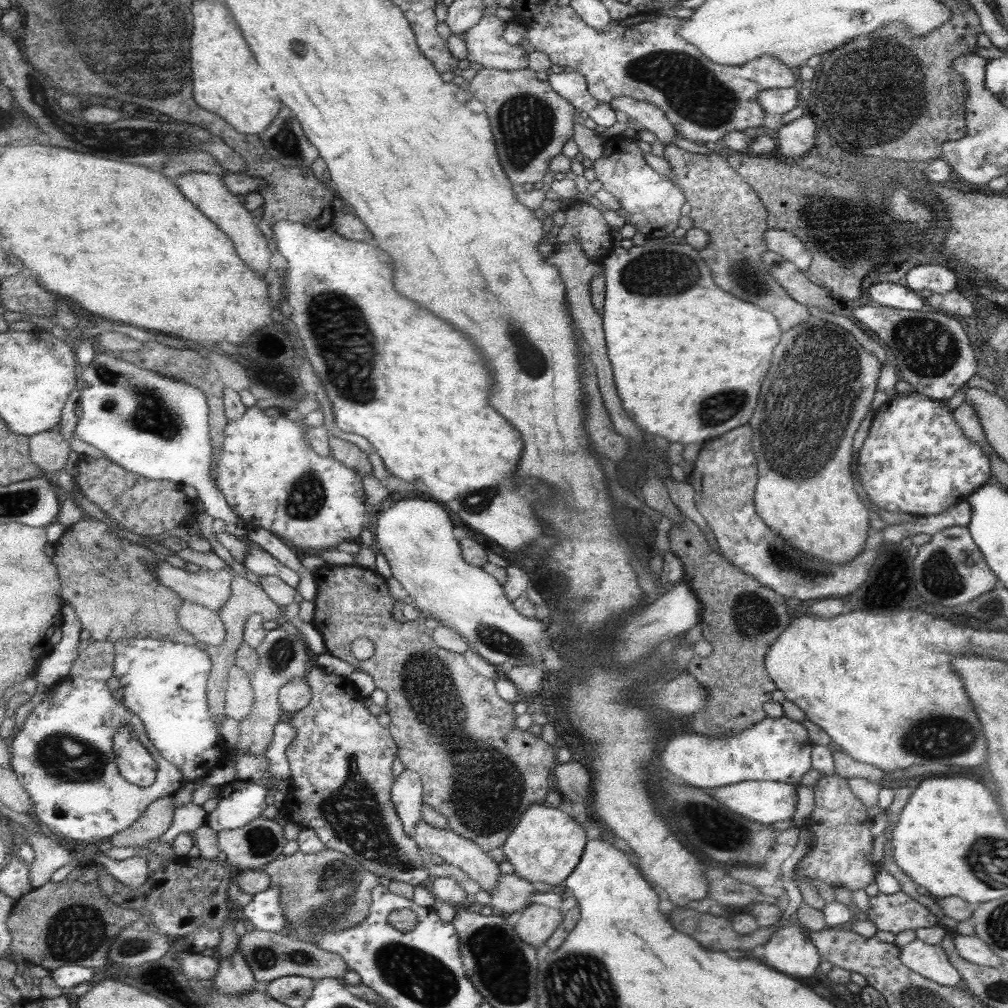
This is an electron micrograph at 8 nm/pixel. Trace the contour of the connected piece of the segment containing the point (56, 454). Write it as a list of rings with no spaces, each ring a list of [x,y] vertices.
[[[51,430],[30,437],[30,454],[32,461],[45,473],[63,471],[71,454],[71,446],[61,434]]]

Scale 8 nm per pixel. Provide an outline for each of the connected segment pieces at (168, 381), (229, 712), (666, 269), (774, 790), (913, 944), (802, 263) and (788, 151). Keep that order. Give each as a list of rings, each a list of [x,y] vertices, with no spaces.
[[[96,348],[95,353],[93,362],[79,371],[79,378],[82,383],[79,405],[82,408],[82,415],[77,420],[75,428],[78,438],[101,450],[113,462],[133,471],[135,474],[153,480],[173,480],[173,482],[193,486],[197,490],[198,498],[204,505],[204,512],[213,518],[223,520],[226,523],[224,531],[227,534],[232,534],[248,542],[251,548],[249,548],[249,554],[244,560],[244,566],[259,578],[275,576],[283,579],[296,590],[296,601],[299,603],[303,600],[303,596],[299,593],[301,576],[295,570],[281,564],[277,558],[273,558],[267,550],[264,550],[248,537],[249,530],[247,530],[245,522],[233,512],[226,496],[217,485],[217,479],[215,479],[215,473],[212,470],[213,445],[209,422],[210,406],[206,394],[199,386],[193,386],[184,380],[159,374],[154,370],[141,368],[125,359],[119,359],[112,351]]]
[[[239,665],[233,666],[228,678],[229,688],[226,693],[226,716],[238,722],[245,720],[255,704],[255,691],[250,681],[250,674]]]
[[[648,238],[647,242],[640,246],[632,245],[626,248],[623,243],[616,243],[612,252],[600,261],[605,268],[606,275],[606,301],[603,318],[605,318],[609,358],[611,358],[613,368],[615,368],[615,380],[617,380],[619,396],[621,396],[621,400],[625,404],[625,410],[627,410],[629,418],[635,420],[647,432],[659,434],[659,436],[666,438],[668,441],[680,442],[683,445],[693,443],[703,445],[705,441],[721,436],[725,432],[733,430],[735,426],[747,424],[747,420],[749,420],[749,416],[751,416],[751,412],[755,408],[757,394],[759,394],[759,384],[761,384],[761,380],[763,380],[763,376],[767,372],[771,352],[777,346],[779,336],[781,336],[781,332],[777,328],[777,322],[769,312],[765,312],[765,310],[761,310],[761,308],[757,308],[757,306],[753,306],[749,302],[733,298],[733,294],[721,290],[715,284],[715,280],[711,276],[711,270],[707,266],[708,262],[705,262],[700,251],[682,240]]]
[[[743,781],[715,788],[715,790],[711,790],[711,796],[715,796],[721,804],[725,804],[735,814],[739,814],[751,822],[771,825],[773,822],[792,818],[797,800],[796,787],[795,784],[785,782]]]
[[[912,940],[899,949],[899,962],[909,970],[936,982],[941,986],[962,987],[959,973],[948,961],[940,945]]]
[[[767,228],[765,242],[767,250],[778,254],[783,260],[790,262],[802,273],[805,273],[811,260],[809,251],[791,232],[777,228]]]
[[[801,115],[799,118],[781,125],[772,134],[776,142],[776,155],[800,159],[814,150],[815,124],[810,116]]]

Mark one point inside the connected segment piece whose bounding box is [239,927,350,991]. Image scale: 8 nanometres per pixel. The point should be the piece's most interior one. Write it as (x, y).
(270, 955)

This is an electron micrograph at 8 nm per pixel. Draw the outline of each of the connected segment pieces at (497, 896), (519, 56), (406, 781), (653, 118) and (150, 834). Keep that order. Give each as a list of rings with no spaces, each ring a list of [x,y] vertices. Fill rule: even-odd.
[[[517,873],[502,874],[498,885],[489,892],[491,899],[489,904],[495,913],[509,915],[516,910],[521,912],[531,903],[527,900],[529,894],[535,891],[531,881],[521,878]]]
[[[485,14],[477,26],[463,34],[468,46],[467,59],[498,70],[528,69],[530,55],[523,50],[523,42],[511,45],[503,38],[507,23],[496,15]]]
[[[405,768],[392,788],[392,801],[404,822],[405,834],[415,837],[416,826],[423,820],[424,784],[418,772]]]
[[[621,96],[613,99],[610,106],[615,110],[625,112],[629,118],[636,120],[644,130],[653,133],[663,146],[671,145],[678,138],[679,133],[673,128],[674,124],[655,104],[629,96]]]
[[[174,795],[160,798],[148,806],[144,816],[128,830],[109,838],[113,847],[146,847],[148,843],[167,833],[174,821],[176,798]]]

